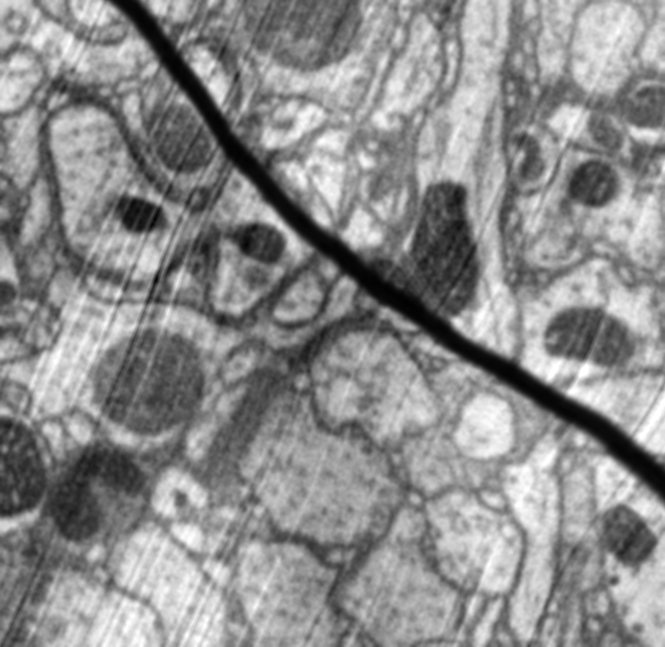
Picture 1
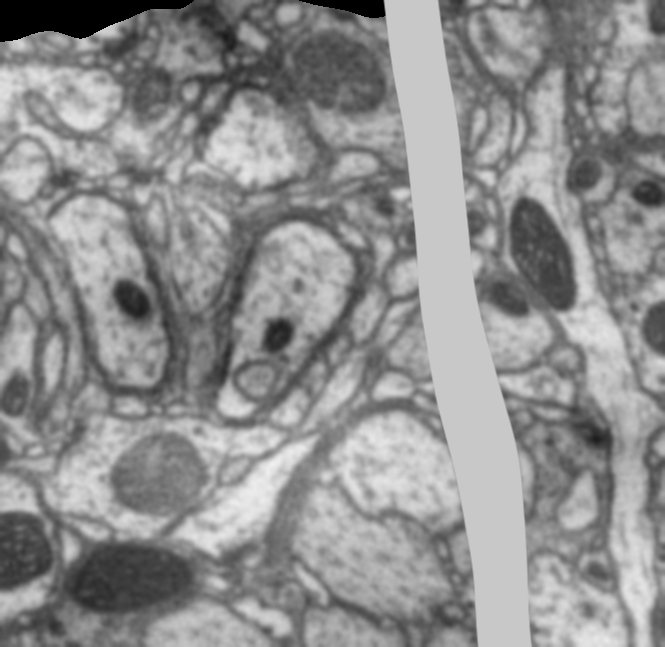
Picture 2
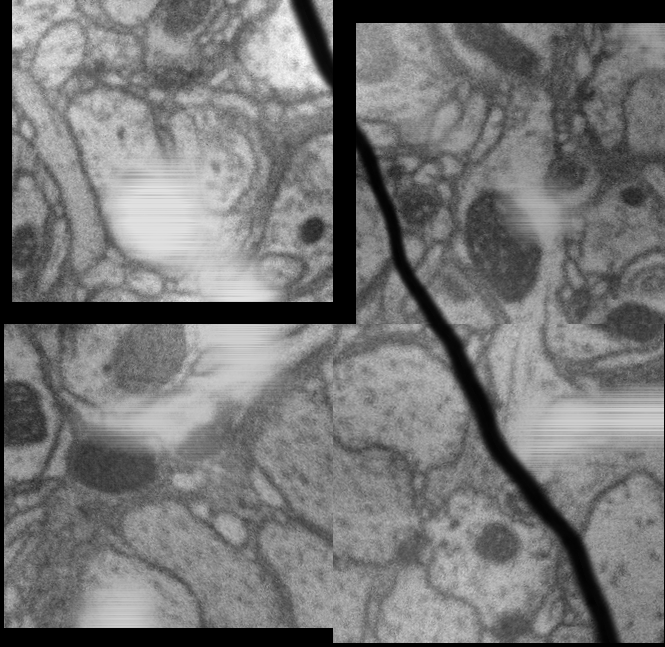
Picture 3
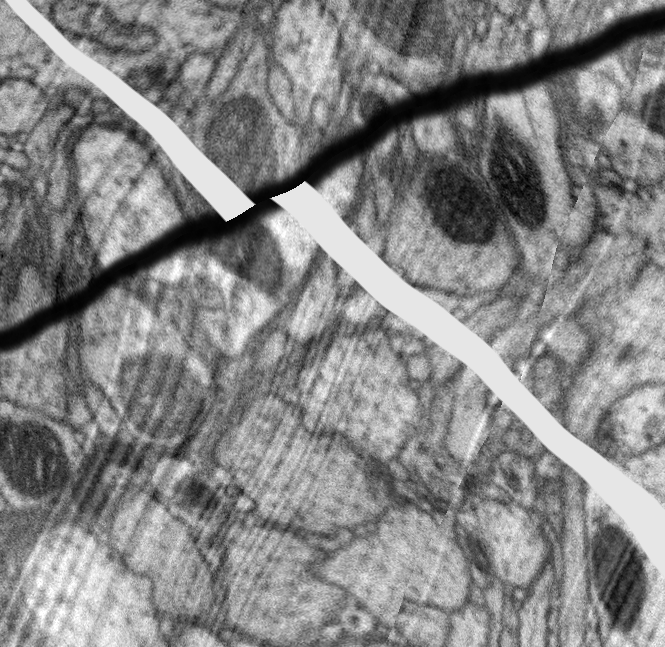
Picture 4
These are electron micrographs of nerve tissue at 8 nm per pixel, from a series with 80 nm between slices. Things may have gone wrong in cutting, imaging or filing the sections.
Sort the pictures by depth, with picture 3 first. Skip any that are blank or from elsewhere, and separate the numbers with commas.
3, 2, 1, 4

